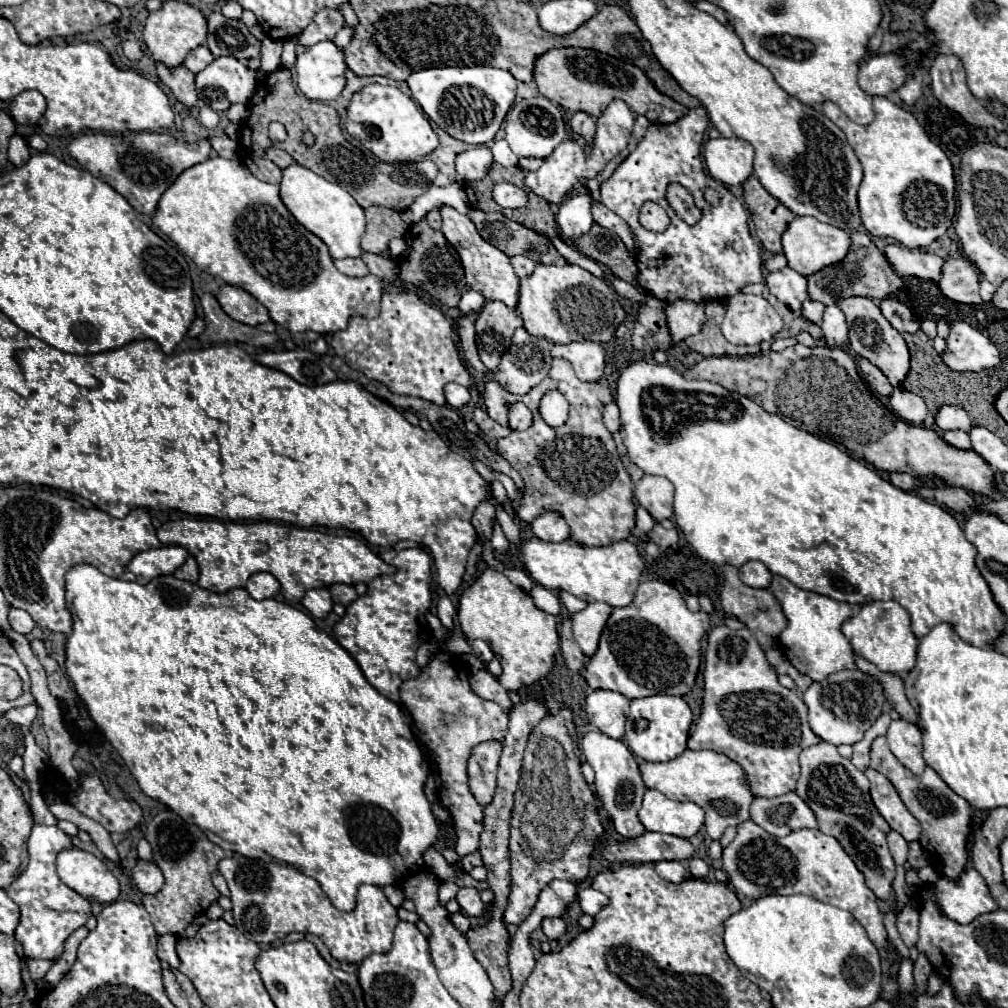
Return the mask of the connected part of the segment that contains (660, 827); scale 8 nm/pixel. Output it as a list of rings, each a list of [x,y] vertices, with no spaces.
[[[647,789],[639,819],[647,831],[689,839],[703,827],[705,811],[701,811],[697,803],[673,801],[667,799],[661,791]]]

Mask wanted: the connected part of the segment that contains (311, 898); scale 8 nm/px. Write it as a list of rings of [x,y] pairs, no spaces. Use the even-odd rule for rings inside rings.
[[[233,855],[219,861],[219,871],[231,891],[235,927],[259,945],[271,945],[291,931],[313,933],[329,947],[337,961],[347,963],[361,963],[371,953],[391,949],[393,929],[399,923],[399,917],[395,915],[397,911],[387,901],[383,889],[377,885],[361,885],[355,909],[345,913],[331,905],[329,897],[321,891],[315,879],[289,865],[263,863],[243,855]]]

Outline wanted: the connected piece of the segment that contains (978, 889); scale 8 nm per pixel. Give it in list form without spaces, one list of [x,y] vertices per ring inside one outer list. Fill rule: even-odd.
[[[969,867],[957,879],[941,877],[935,883],[935,899],[943,913],[957,923],[971,923],[977,915],[997,909],[983,875]]]

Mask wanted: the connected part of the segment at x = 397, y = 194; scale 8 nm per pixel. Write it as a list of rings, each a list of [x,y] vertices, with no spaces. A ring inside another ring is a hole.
[[[281,67],[265,77],[261,83],[261,89],[255,91],[251,103],[251,115],[245,121],[241,129],[241,149],[249,155],[251,147],[259,151],[265,147],[279,147],[287,151],[299,165],[311,169],[313,173],[325,177],[327,181],[339,183],[363,209],[371,205],[383,205],[395,211],[405,211],[415,197],[425,193],[435,175],[437,175],[437,165],[433,161],[419,161],[419,163],[383,163],[375,157],[365,155],[357,145],[345,139],[341,131],[341,119],[339,113],[321,101],[311,101],[305,99],[305,95],[297,93],[293,87],[291,71],[287,67]],[[279,121],[287,129],[287,139],[285,141],[271,141],[269,139],[269,123]],[[309,131],[315,135],[313,145],[305,145],[301,141],[303,133]]]

